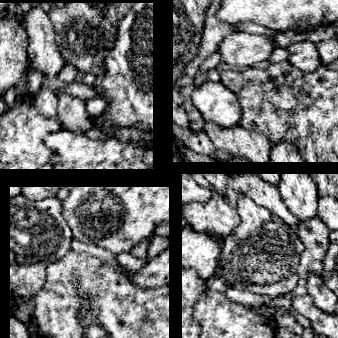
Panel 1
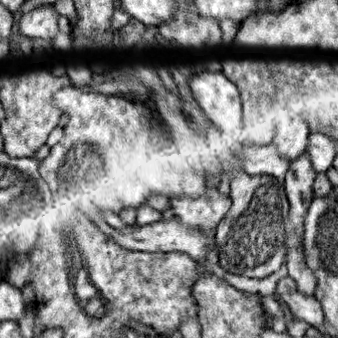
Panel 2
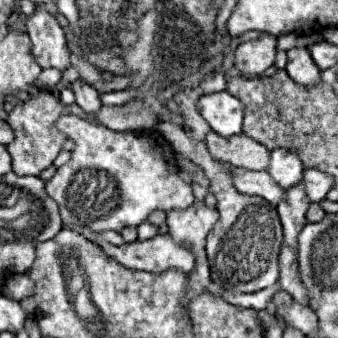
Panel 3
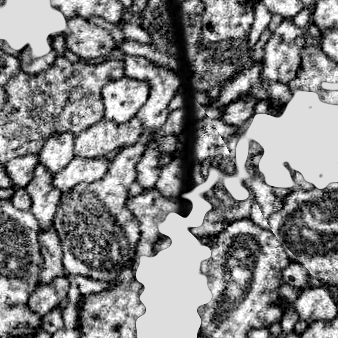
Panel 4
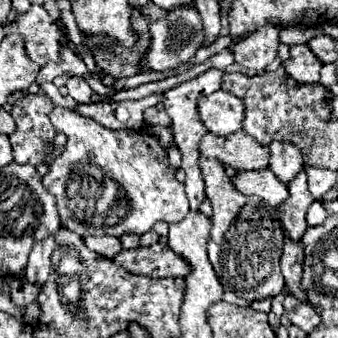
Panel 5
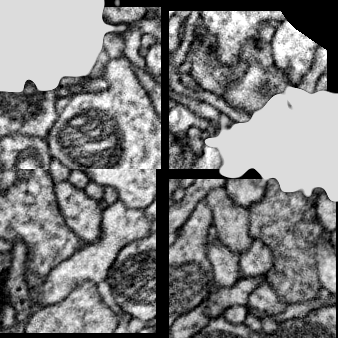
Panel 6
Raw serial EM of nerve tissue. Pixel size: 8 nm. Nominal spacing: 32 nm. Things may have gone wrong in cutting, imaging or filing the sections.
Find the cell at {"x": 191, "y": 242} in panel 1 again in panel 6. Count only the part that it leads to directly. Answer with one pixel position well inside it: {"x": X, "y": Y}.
{"x": 81, "y": 213}

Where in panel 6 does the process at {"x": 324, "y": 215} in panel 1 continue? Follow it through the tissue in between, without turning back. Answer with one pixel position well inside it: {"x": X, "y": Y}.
{"x": 265, "y": 299}

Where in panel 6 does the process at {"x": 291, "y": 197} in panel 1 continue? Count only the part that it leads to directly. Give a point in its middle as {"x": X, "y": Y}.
{"x": 258, "y": 262}

